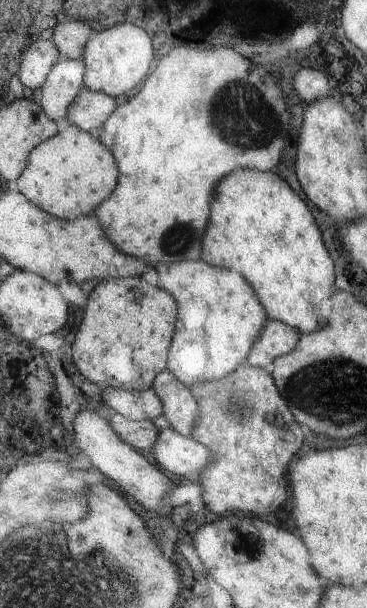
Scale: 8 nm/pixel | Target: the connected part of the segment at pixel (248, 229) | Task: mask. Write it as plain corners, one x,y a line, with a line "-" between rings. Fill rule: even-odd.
241,168
219,184
203,260
243,272
253,282
269,314
303,334
313,334
333,322
333,308
323,308
323,304
337,294
337,264
305,198
275,172
-
313,278
317,308
313,304

